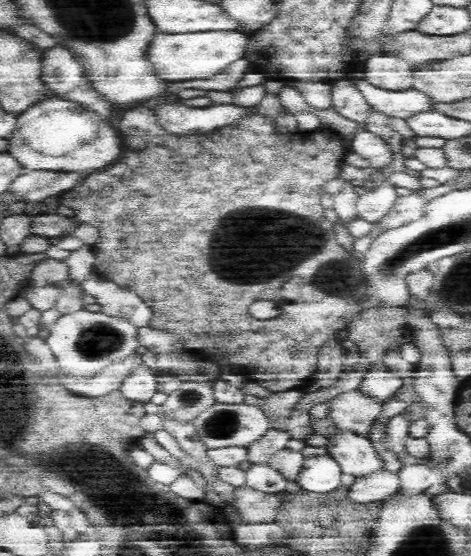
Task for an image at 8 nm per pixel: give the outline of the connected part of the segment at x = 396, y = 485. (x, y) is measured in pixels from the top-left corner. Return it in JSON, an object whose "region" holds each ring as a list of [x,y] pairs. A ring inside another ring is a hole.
{"region":[[[378,472],[368,478],[358,478],[356,484],[350,486],[350,500],[354,502],[374,502],[388,500],[396,492],[400,492],[400,478],[392,472]]]}

